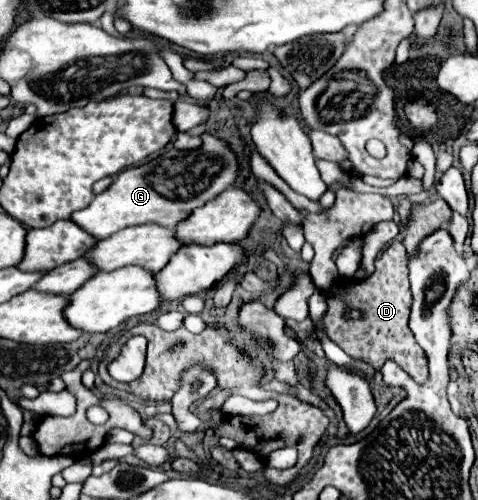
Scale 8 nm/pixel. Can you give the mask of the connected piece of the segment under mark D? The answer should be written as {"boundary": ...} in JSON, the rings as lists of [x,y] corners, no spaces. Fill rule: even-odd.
{"boundary":[[[394,241],[386,251],[380,253],[380,257],[376,259],[376,269],[368,279],[364,279],[362,283],[356,283],[352,279],[340,279],[338,283],[332,285],[332,289],[328,289],[328,313],[324,317],[324,327],[326,327],[328,337],[336,345],[340,345],[340,349],[344,349],[352,359],[364,361],[364,363],[372,365],[374,369],[380,369],[386,359],[392,359],[406,373],[410,373],[416,379],[416,383],[424,383],[428,379],[428,363],[426,363],[424,351],[420,351],[420,345],[414,341],[414,335],[408,327],[410,305],[412,305],[412,291],[410,291],[408,271],[406,271],[406,251],[400,241]],[[346,307],[352,307],[352,309],[356,307],[358,311],[362,311],[362,317],[356,321],[348,319],[344,315]]]}

